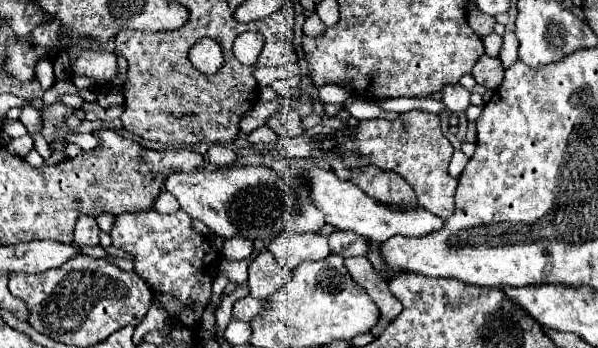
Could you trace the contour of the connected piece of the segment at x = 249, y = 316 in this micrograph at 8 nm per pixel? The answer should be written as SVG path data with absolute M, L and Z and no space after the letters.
M253 296L239 298L233 304L233 318L243 320L243 322L251 322L267 308L267 304L269 304L269 300L259 300L259 298L253 298Z

